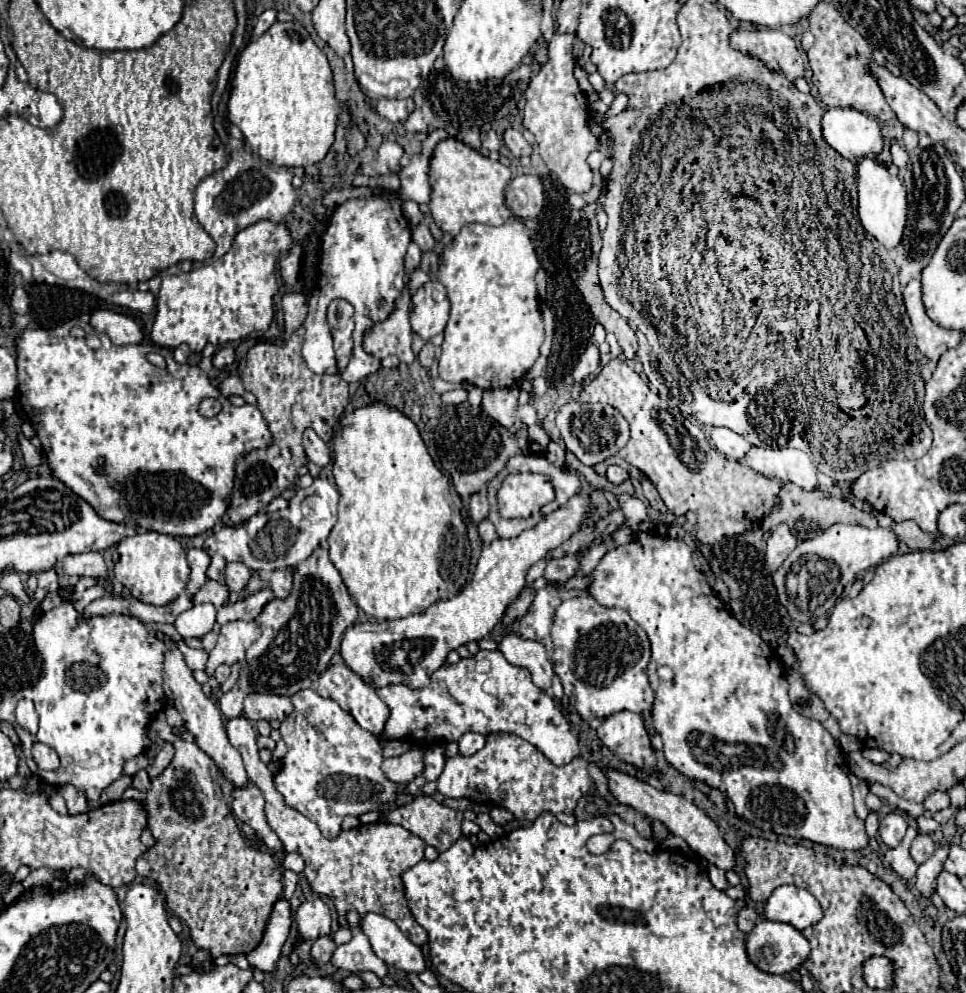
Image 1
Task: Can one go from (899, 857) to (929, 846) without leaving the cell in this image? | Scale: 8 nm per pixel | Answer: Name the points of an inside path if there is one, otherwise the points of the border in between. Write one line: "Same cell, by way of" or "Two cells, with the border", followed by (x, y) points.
Two cells, with the border (918, 865), (910, 856), (910, 848), (915, 837), (920, 832)

